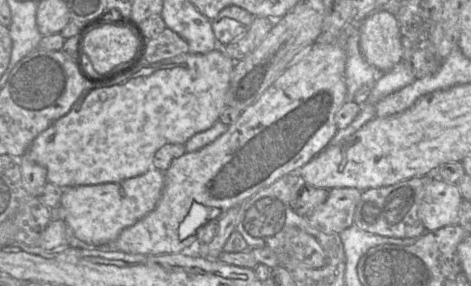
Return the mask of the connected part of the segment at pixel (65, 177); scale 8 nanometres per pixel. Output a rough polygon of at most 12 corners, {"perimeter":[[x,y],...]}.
{"perimeter":[[184,53],[86,90],[28,157],[121,182],[212,127],[234,61]]}

